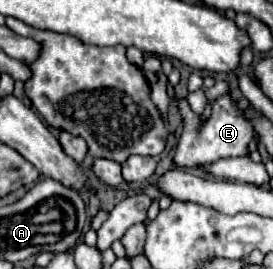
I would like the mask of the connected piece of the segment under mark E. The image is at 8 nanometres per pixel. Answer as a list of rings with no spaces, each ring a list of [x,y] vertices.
[[[224,94],[214,102],[210,120],[200,128],[200,116],[190,110],[186,100],[178,100],[178,108],[180,108],[180,114],[184,118],[184,130],[182,130],[182,136],[180,136],[176,154],[174,154],[174,166],[178,166],[178,168],[200,168],[204,164],[218,162],[220,158],[246,156],[248,144],[254,138],[254,130],[252,130],[250,122],[242,116],[246,106],[248,106],[248,100],[242,98],[242,100],[234,102],[228,94]]]

